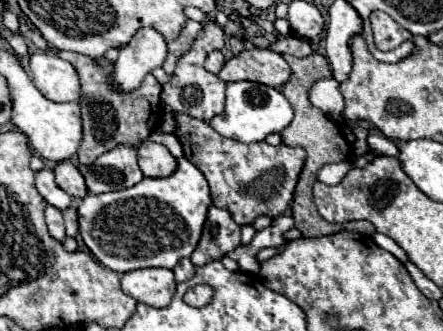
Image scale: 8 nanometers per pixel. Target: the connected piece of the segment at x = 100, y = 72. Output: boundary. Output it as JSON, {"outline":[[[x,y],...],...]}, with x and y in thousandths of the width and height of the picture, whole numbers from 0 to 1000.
{"outline":[[[151,151],[129,157],[129,169],[160,187],[183,242],[183,296],[178,296],[183,356],[187,356],[187,429],[178,447],[183,495],[201,502],[205,489],[214,489],[214,477],[260,447],[264,435],[278,435],[278,429],[314,435],[332,417],[332,405],[341,405],[363,344],[363,254],[345,224],[332,224],[314,266],[296,278],[278,278],[255,254],[260,187],[242,199],[223,199],[214,175],[201,175],[174,157],[151,157]]]}

